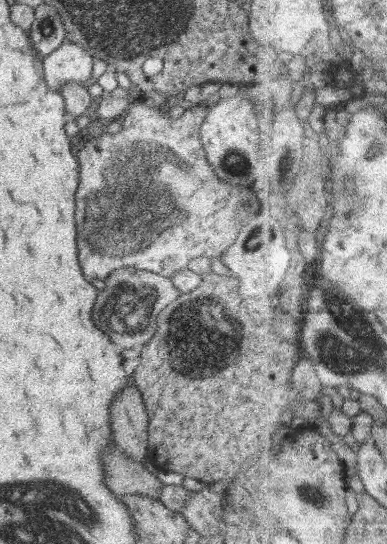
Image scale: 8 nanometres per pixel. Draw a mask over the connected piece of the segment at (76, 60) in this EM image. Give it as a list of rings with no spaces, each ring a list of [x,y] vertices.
[[[64,40],[51,54],[42,59],[44,81],[47,86],[61,91],[66,82],[90,82],[95,56],[82,46]]]

